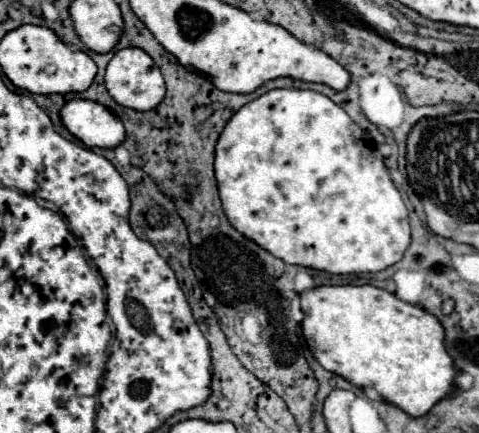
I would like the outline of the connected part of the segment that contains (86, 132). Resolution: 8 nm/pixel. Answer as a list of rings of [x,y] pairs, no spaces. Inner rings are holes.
[[[71,99],[61,109],[61,121],[87,147],[113,149],[125,139],[123,123],[97,101]]]

